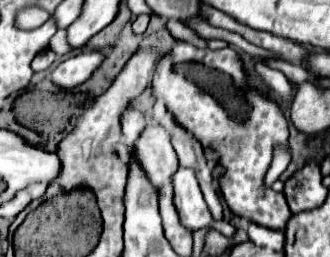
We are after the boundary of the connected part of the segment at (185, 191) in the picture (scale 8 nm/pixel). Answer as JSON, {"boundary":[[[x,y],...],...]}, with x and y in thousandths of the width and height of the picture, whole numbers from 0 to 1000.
{"boundary":[[[542,650],[542,665],[530,673],[530,696],[524,696],[524,720],[530,720],[524,790],[530,790],[530,813],[542,829],[548,875],[561,891],[603,899],[603,891],[639,883],[676,914],[712,907],[715,887],[709,879],[682,868],[682,860],[652,860],[639,844],[639,829],[615,782],[615,751],[603,735],[603,712],[597,712],[585,658]]]}

